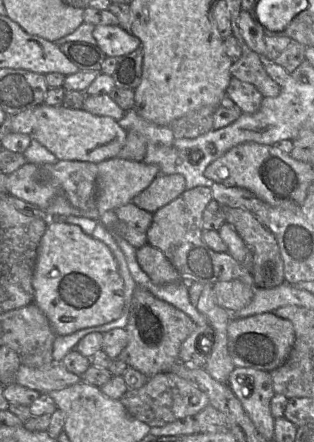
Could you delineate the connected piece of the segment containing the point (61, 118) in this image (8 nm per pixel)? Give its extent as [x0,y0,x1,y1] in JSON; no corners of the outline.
[31,105,127,163]

